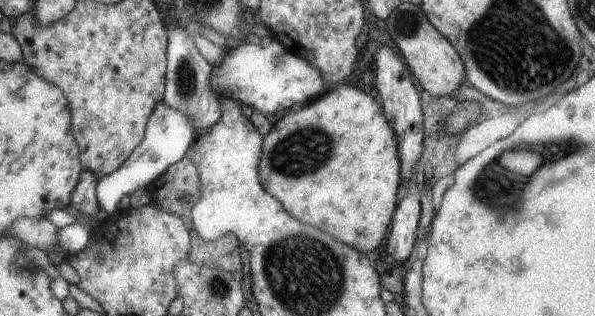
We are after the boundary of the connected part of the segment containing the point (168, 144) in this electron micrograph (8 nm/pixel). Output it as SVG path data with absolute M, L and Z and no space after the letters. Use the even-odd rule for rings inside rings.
M164 101L156 104L148 117L144 139L134 148L133 154L130 154L120 168L100 177L97 182L97 199L102 210L115 214L122 198L132 195L138 188L150 189L172 164L182 160L193 142L194 132L191 124L187 114L168 106Z

